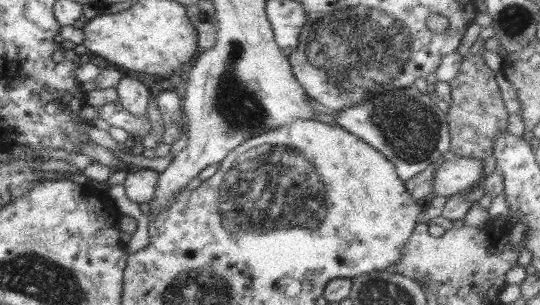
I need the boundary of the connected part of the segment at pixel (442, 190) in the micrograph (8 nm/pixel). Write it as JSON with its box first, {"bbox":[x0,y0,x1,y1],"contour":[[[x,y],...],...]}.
{"bbox":[433,156,483,196],"contour":[[[450,156],[436,171],[433,196],[454,196],[473,187],[483,177],[483,161],[478,158]]]}

